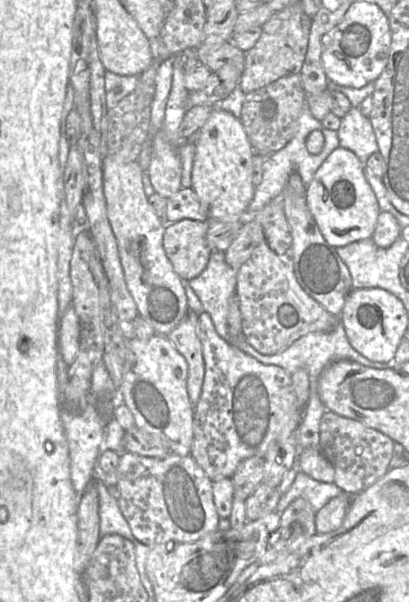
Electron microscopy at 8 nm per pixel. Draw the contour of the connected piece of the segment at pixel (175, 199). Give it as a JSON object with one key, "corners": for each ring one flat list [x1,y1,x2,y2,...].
{"corners":[[181,188,167,201,165,223,174,223,183,219,199,222,210,220,197,194,191,188]]}

